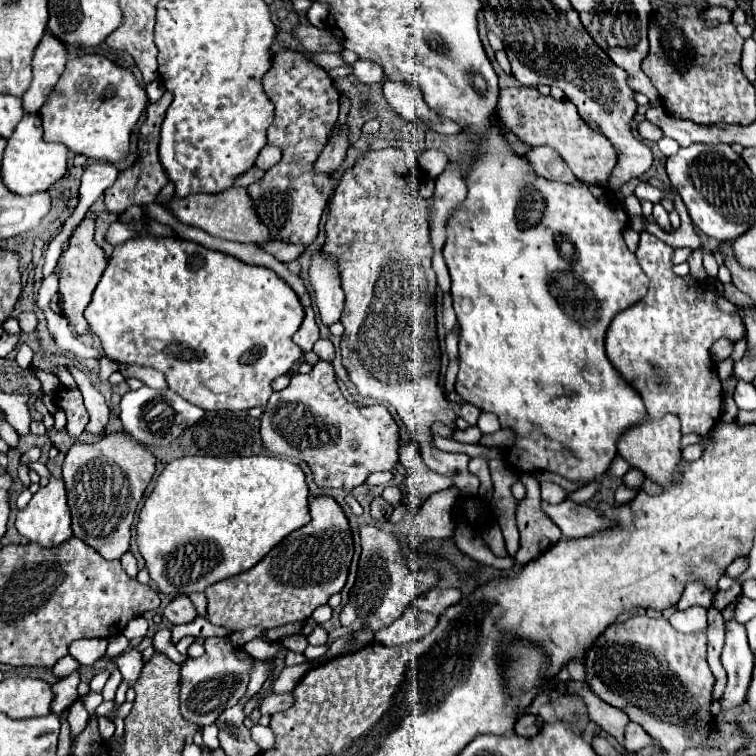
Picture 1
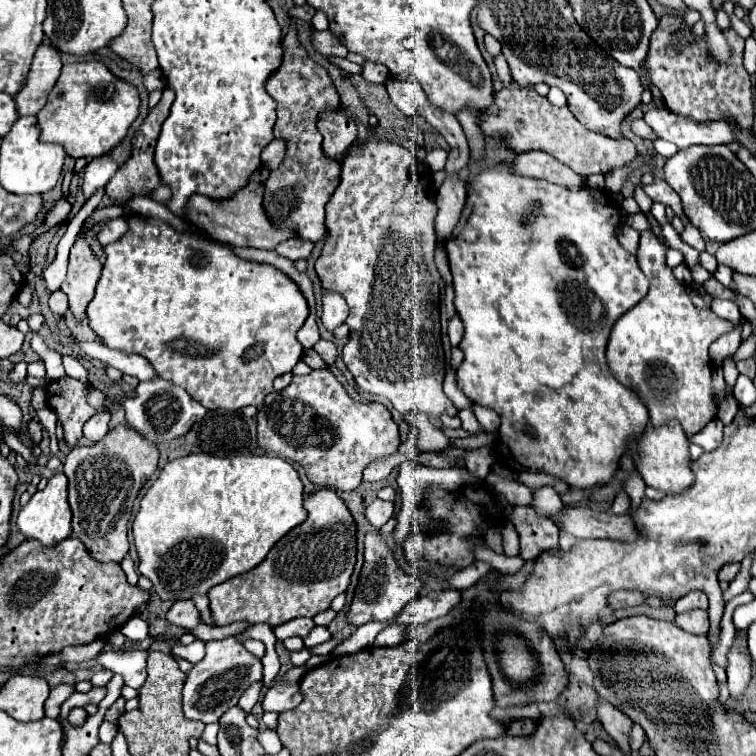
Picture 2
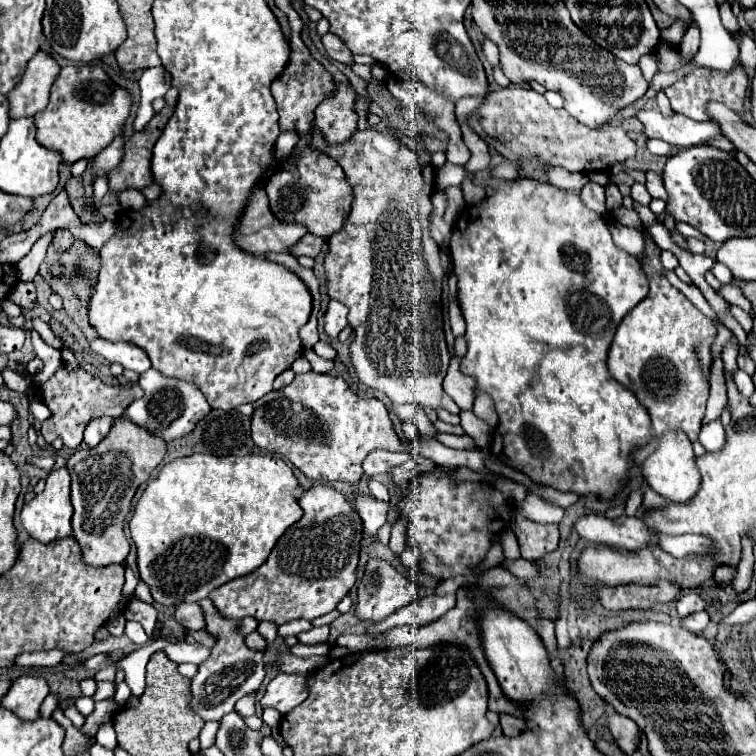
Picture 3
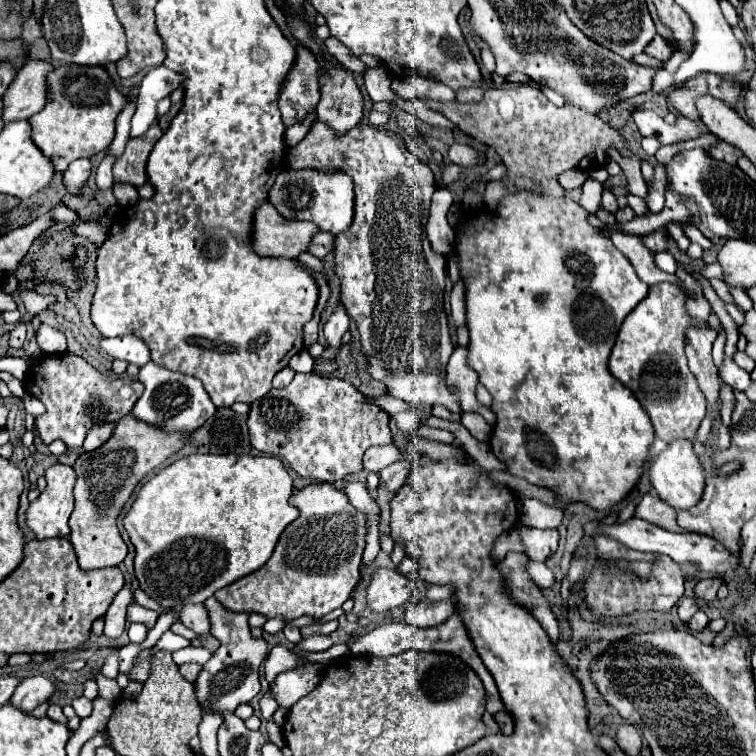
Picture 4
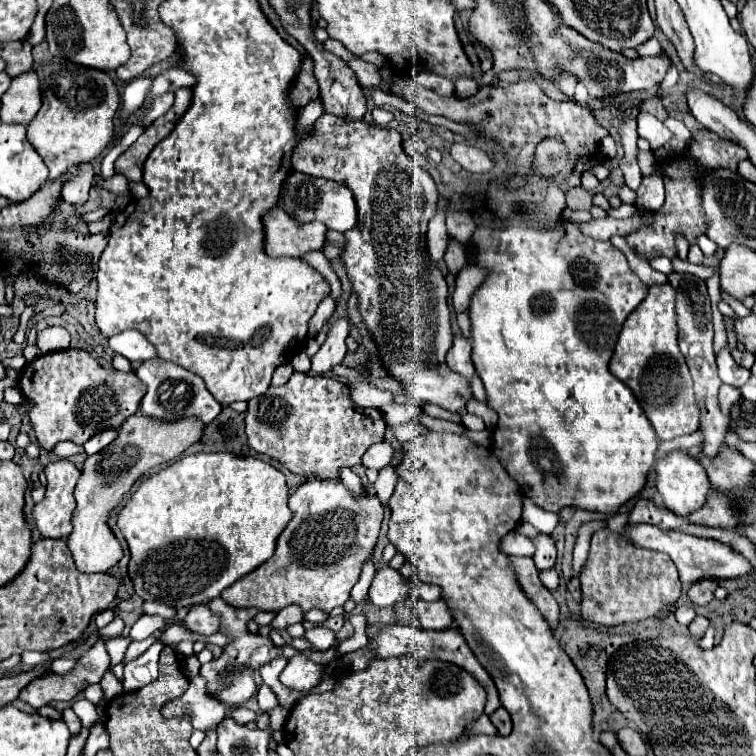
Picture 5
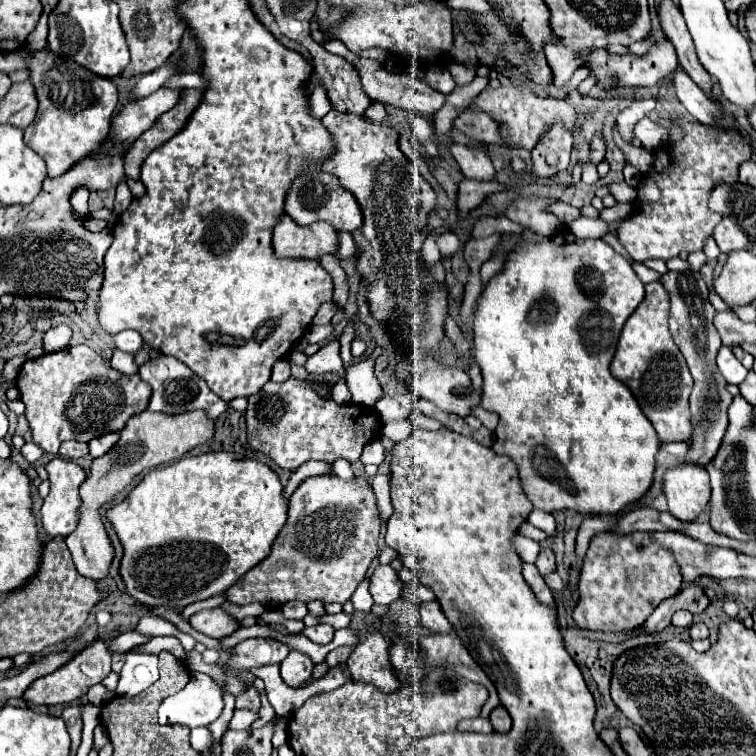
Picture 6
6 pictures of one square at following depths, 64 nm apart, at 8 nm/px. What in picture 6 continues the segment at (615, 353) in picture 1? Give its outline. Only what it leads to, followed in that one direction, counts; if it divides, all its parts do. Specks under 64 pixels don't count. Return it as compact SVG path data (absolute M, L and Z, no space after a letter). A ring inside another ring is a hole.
M646 286L646 298L622 328L610 372L632 390L642 412L658 432L658 438L662 442L680 442L692 436L692 416L688 408L692 376L684 356L672 340L668 306L668 290L664 286Z

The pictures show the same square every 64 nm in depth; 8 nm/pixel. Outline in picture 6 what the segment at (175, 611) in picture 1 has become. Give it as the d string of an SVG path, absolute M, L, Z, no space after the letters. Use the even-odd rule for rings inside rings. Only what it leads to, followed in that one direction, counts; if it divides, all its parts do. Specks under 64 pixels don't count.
M214 608L214 610L200 610L196 614L190 616L190 626L206 636L212 638L224 638L230 636L238 626L236 622L222 610L222 608Z

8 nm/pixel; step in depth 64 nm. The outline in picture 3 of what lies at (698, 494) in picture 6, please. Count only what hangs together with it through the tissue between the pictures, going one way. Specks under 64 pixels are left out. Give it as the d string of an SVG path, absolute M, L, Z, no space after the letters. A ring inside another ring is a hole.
M666 432L666 434L658 436L656 440L658 440L658 448L642 462L644 480L648 482L648 486L652 490L662 494L666 500L672 500L672 502L690 500L700 486L700 474L694 464L692 442L688 440L688 436L684 436L684 432L674 432L674 434Z

